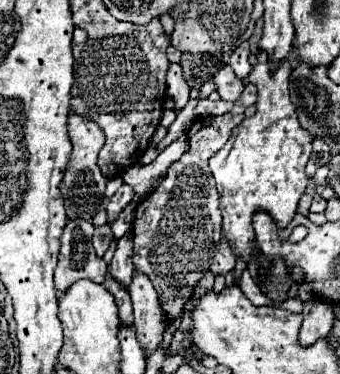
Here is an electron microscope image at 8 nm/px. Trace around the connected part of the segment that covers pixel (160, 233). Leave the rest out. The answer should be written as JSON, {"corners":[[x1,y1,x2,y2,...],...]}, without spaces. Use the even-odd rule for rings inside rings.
{"corners":[[253,83,245,85,241,99,233,105,233,113,221,117,199,117,187,133,189,149,175,161,167,175,159,181,157,189,139,203,133,221,133,265,151,279,159,293,161,307,169,319,183,313,185,303,191,299,193,289,203,279,211,265,211,253,221,235,221,211,215,181,209,171,209,157,217,153,239,121,245,119,245,109,257,101]]}

